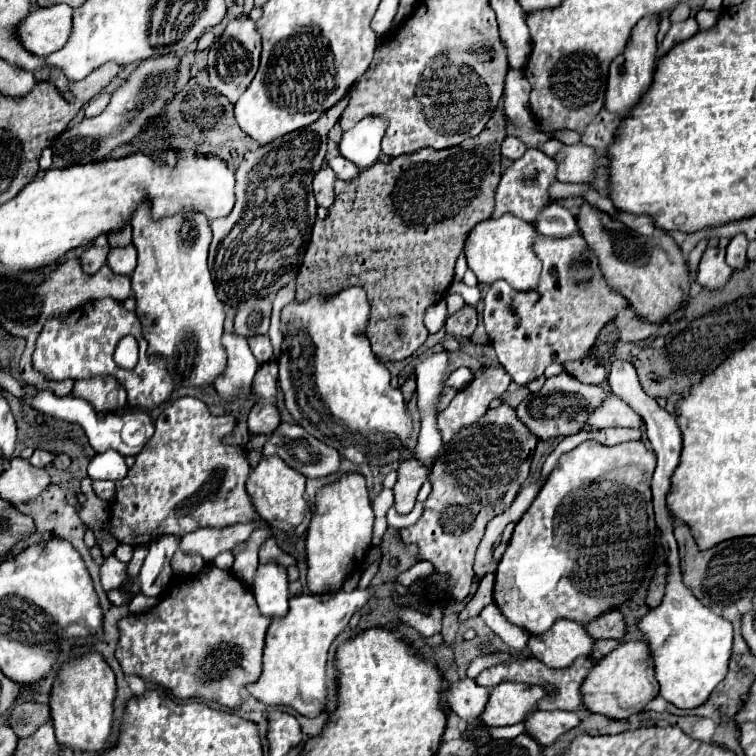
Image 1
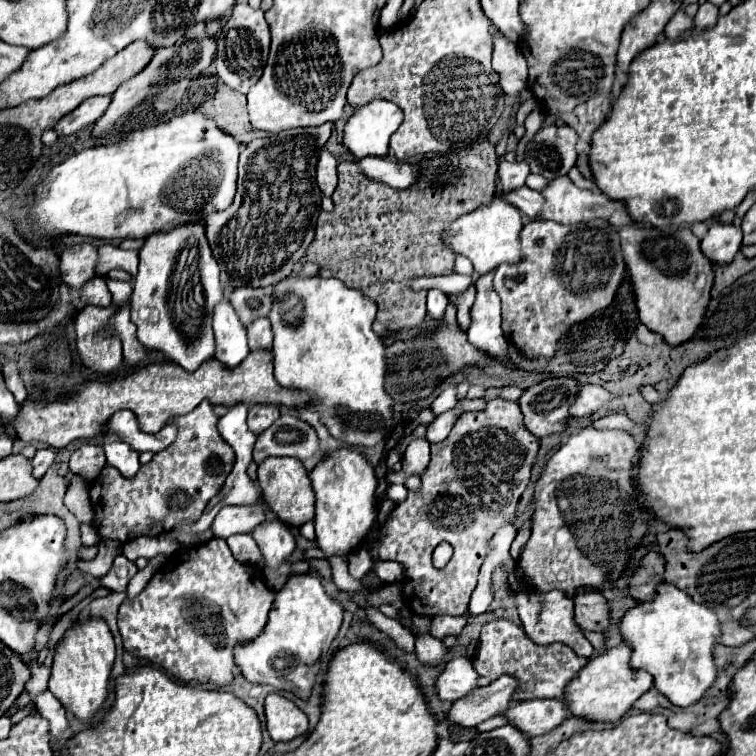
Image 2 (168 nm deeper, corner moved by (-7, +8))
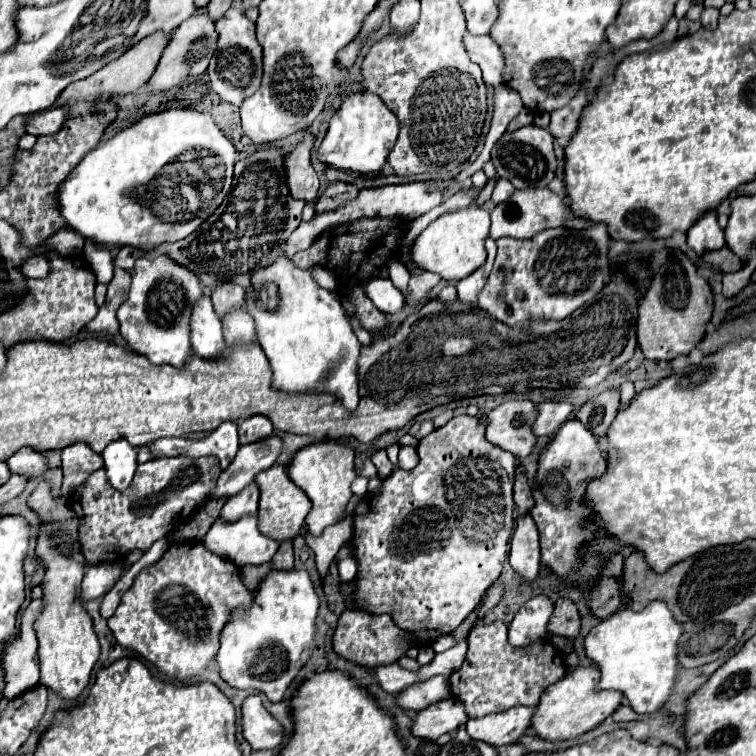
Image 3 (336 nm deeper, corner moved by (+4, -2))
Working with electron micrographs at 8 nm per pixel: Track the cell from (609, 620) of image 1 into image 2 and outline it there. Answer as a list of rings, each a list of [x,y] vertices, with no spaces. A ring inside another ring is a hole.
[[[577,590],[573,594],[575,602],[575,622],[581,630],[603,632],[609,626],[607,600],[599,592]]]

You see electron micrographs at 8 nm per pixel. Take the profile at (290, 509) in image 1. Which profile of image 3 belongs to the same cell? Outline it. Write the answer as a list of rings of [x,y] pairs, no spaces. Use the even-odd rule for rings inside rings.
[[[274,464],[272,468],[260,472],[260,476],[256,476],[256,484],[260,488],[260,508],[258,508],[260,530],[278,542],[296,538],[300,534],[304,518],[310,512],[310,498],[300,488],[296,488],[296,484],[288,476],[286,466],[282,464]]]

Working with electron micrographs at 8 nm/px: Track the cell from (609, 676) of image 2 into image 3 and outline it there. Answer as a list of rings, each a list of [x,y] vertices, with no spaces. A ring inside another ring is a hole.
[[[586,666],[576,668],[564,676],[564,680],[558,680],[544,692],[540,698],[540,704],[536,706],[536,714],[532,718],[532,728],[536,734],[544,740],[556,742],[556,740],[570,740],[578,738],[590,730],[594,730],[598,724],[602,724],[620,704],[624,694],[616,690],[598,690],[600,682],[600,668],[598,666]]]

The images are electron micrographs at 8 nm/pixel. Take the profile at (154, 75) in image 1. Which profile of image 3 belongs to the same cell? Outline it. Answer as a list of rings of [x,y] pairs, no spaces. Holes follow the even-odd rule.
[[[196,14],[182,22],[176,32],[172,34],[168,46],[162,52],[162,58],[152,74],[152,78],[146,82],[148,94],[164,94],[176,84],[180,84],[184,78],[190,76],[190,70],[194,68],[194,74],[202,74],[208,68],[208,62],[216,50],[216,28],[212,24],[212,18],[208,14]]]

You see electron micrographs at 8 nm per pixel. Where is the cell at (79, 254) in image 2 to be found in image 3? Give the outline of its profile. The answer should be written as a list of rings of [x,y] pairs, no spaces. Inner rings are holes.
[[[44,256],[26,260],[24,262],[24,272],[26,272],[28,278],[44,278],[50,272],[50,260],[44,258]]]

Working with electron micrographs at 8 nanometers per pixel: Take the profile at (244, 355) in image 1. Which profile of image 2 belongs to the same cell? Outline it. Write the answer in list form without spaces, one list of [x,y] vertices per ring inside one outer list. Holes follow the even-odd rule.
[[[229,300],[219,302],[213,314],[213,332],[215,332],[215,358],[227,368],[239,366],[251,352],[247,346],[247,334],[237,318]]]

